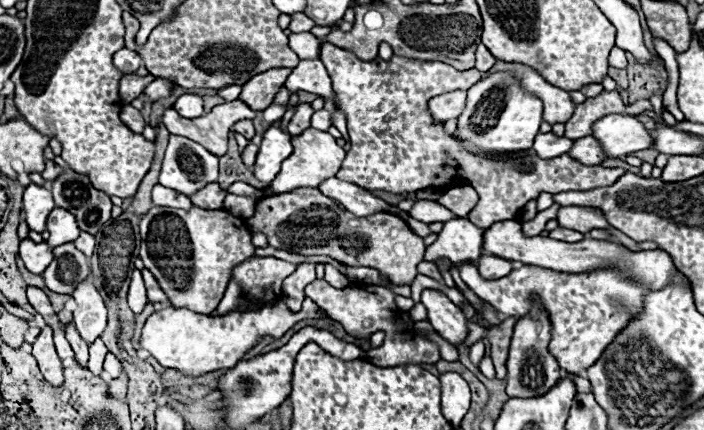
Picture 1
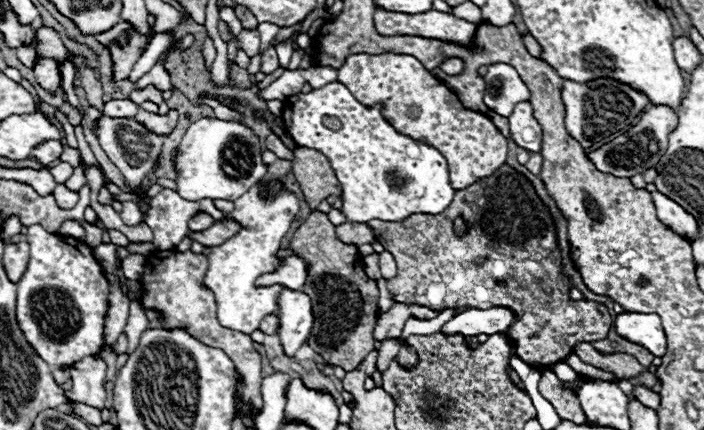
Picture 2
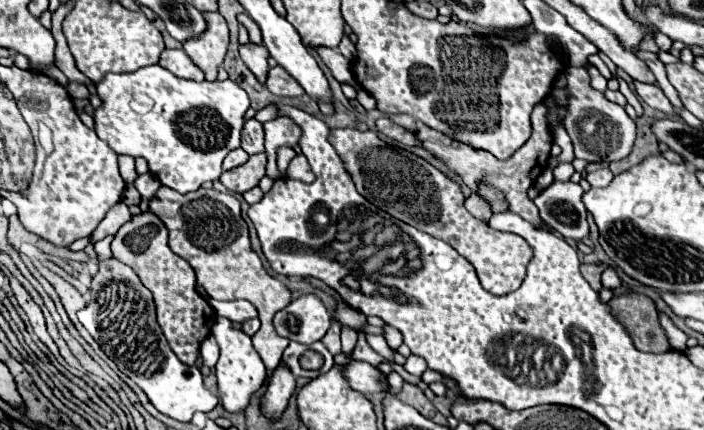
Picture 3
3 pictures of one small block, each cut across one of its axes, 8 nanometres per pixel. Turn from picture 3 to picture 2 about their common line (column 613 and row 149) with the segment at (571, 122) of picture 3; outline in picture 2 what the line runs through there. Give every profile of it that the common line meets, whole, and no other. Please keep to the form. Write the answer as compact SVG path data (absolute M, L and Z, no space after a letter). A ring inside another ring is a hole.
M100 116L92 126L94 136L100 142L100 148L106 152L106 156L118 166L118 170L122 172L122 176L126 178L126 182L130 186L140 186L142 178L152 170L152 166L156 164L160 152L162 152L162 144L166 136L158 136L154 132L150 132L144 124L136 122L134 118L110 118L110 116Z

